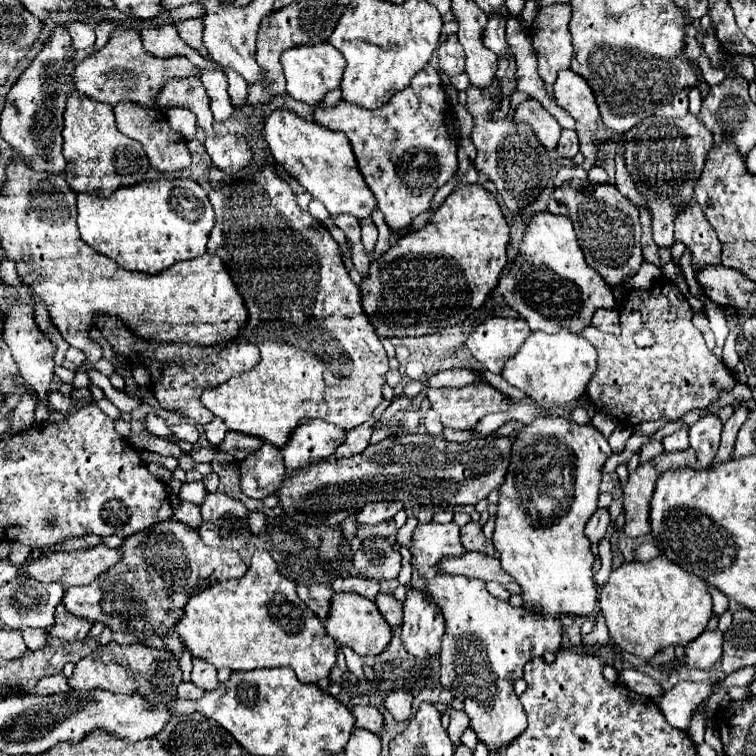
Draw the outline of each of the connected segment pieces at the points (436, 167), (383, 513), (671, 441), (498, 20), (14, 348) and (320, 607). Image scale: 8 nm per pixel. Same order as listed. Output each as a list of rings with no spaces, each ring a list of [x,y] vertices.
[[[433,66],[417,72],[409,88],[397,92],[381,108],[367,110],[345,100],[337,106],[317,104],[313,106],[313,120],[329,130],[341,130],[349,138],[359,170],[393,230],[407,228],[415,216],[425,212],[437,188],[457,170],[459,132],[445,98],[443,80]]]
[[[371,502],[357,514],[359,524],[379,524],[391,520],[399,510],[403,510],[401,502]]]
[[[683,426],[681,430],[673,432],[671,436],[663,438],[663,446],[665,446],[665,452],[673,452],[673,450],[685,450],[689,448],[689,426]]]
[[[493,12],[493,16],[489,16],[489,24],[485,26],[483,40],[485,40],[485,48],[495,52],[497,56],[511,52],[505,40],[505,18],[501,12]]]
[[[11,310],[11,314],[5,318],[5,342],[7,342],[9,350],[13,352],[13,358],[15,358],[17,366],[19,366],[19,372],[25,378],[27,386],[31,386],[37,392],[37,396],[45,396],[47,388],[49,388],[49,382],[53,378],[55,346],[37,328],[37,324],[33,322],[33,316],[29,312]]]
[[[299,584],[297,594],[321,620],[325,620],[325,616],[329,614],[329,604],[333,596],[331,584],[311,584],[311,586]]]

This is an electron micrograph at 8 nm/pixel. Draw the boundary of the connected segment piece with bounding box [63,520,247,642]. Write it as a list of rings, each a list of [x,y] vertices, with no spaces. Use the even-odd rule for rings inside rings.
[[[165,520],[145,532],[125,538],[121,550],[123,560],[103,572],[93,584],[69,588],[63,596],[63,606],[73,616],[93,624],[101,622],[113,632],[115,628],[127,628],[139,642],[147,640],[149,634],[165,638],[177,620],[181,620],[181,612],[197,588],[207,588],[229,578],[241,578],[247,572],[247,566],[237,552],[207,548],[201,544],[195,528],[177,520]]]

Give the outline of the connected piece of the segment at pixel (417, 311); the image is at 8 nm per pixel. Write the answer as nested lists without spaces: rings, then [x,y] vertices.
[[[459,184],[437,208],[433,218],[419,230],[401,236],[379,258],[371,258],[369,274],[361,280],[361,304],[379,338],[405,338],[437,334],[443,328],[461,324],[479,310],[489,292],[499,284],[499,276],[507,266],[509,226],[503,218],[495,196],[479,184]]]

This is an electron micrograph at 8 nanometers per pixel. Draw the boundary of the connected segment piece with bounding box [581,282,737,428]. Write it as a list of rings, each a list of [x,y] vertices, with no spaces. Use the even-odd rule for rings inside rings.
[[[661,282],[661,292],[657,292],[657,290],[631,290],[631,292],[629,292],[627,302],[625,302],[625,306],[623,306],[623,310],[621,310],[621,336],[601,334],[601,336],[595,340],[595,338],[590,337],[589,332],[599,330],[592,325],[587,326],[587,328],[581,332],[581,336],[585,336],[586,339],[593,339],[591,342],[593,342],[593,346],[595,346],[597,354],[599,354],[599,368],[597,368],[593,380],[591,380],[589,386],[587,386],[587,394],[589,394],[591,402],[597,406],[597,410],[601,410],[601,412],[605,412],[605,414],[611,414],[611,416],[615,416],[615,418],[619,420],[619,424],[631,426],[631,428],[633,428],[633,426],[637,426],[637,424],[641,424],[641,422],[653,422],[653,420],[679,420],[679,418],[681,418],[683,414],[687,414],[689,410],[707,408],[709,404],[713,404],[713,402],[719,398],[719,392],[721,392],[721,390],[727,390],[727,392],[733,390],[733,386],[737,384],[733,372],[731,372],[721,360],[717,360],[715,354],[705,346],[703,334],[693,326],[691,318],[693,318],[693,310],[691,310],[689,302],[685,300],[685,296],[679,292],[679,288],[677,288],[673,282]],[[641,328],[647,328],[647,330],[651,330],[651,332],[655,334],[655,344],[653,344],[651,348],[639,348],[639,346],[633,342],[633,334],[635,334],[637,330],[641,330]]]

